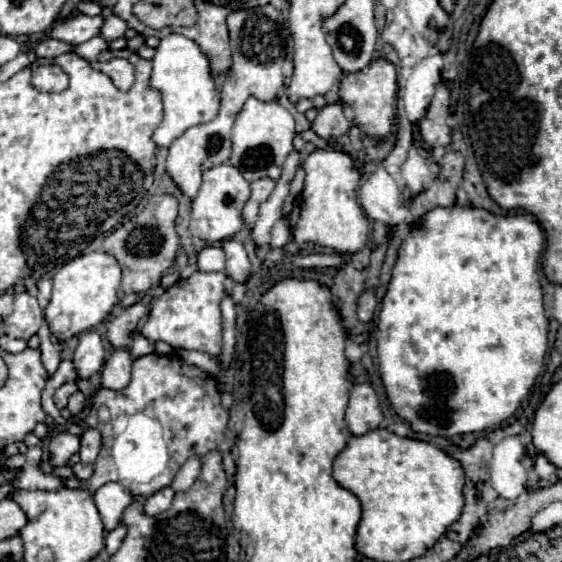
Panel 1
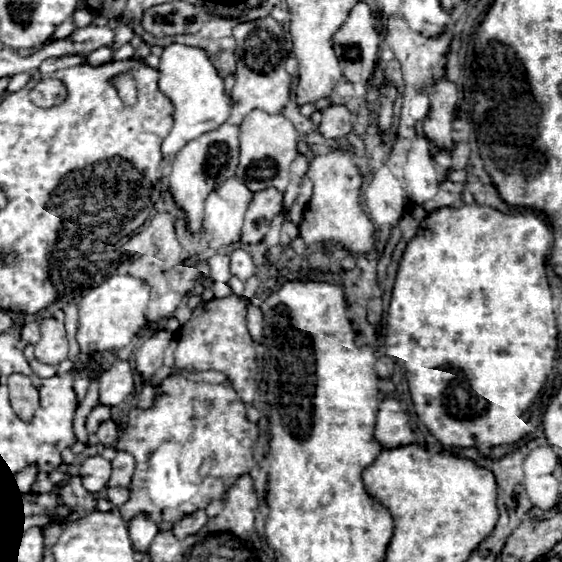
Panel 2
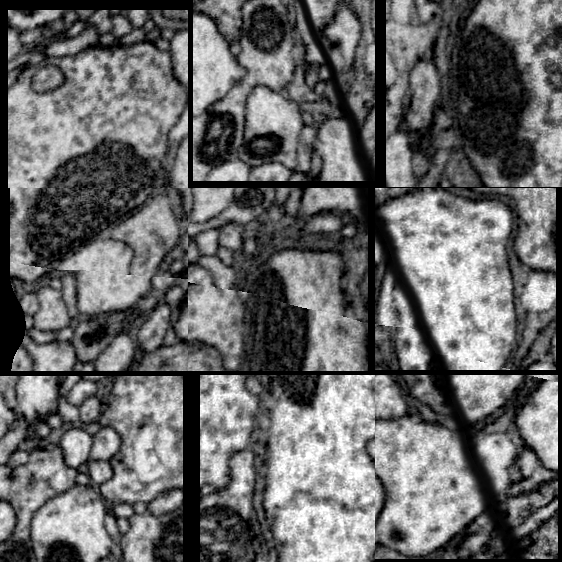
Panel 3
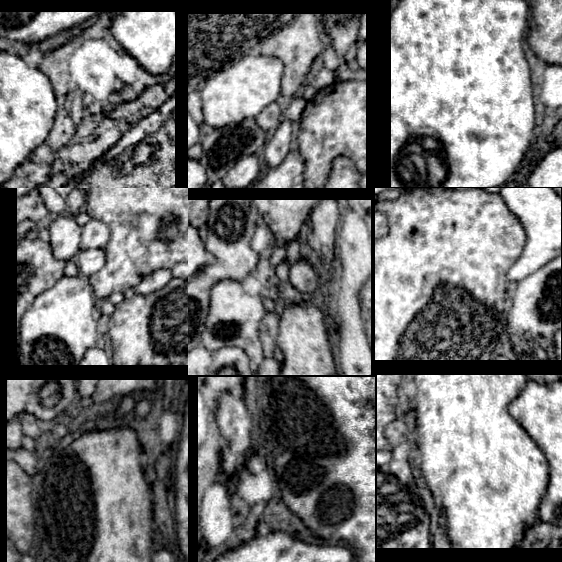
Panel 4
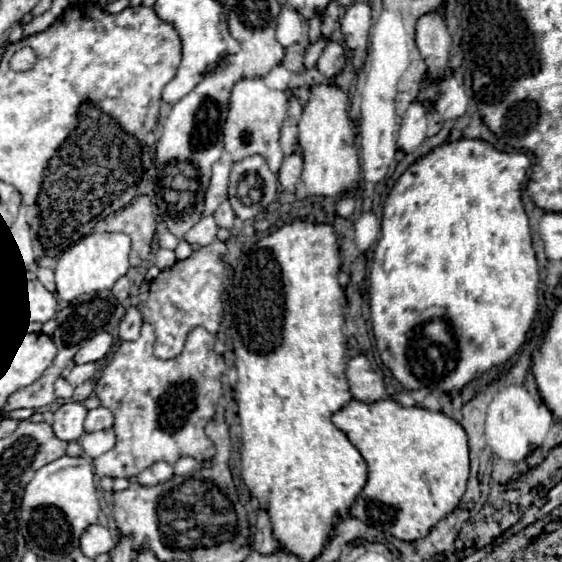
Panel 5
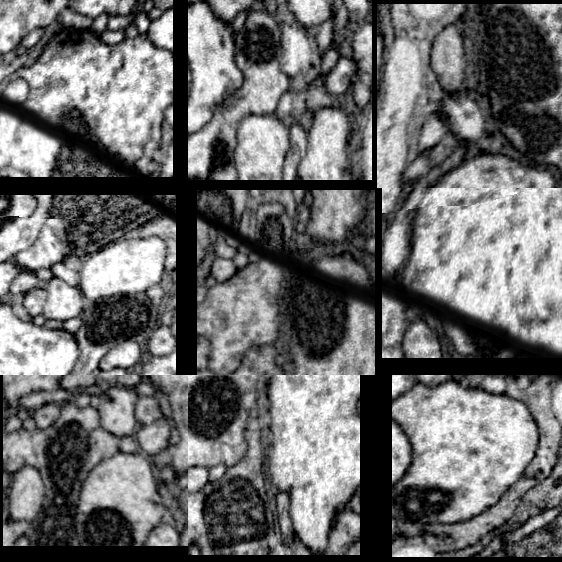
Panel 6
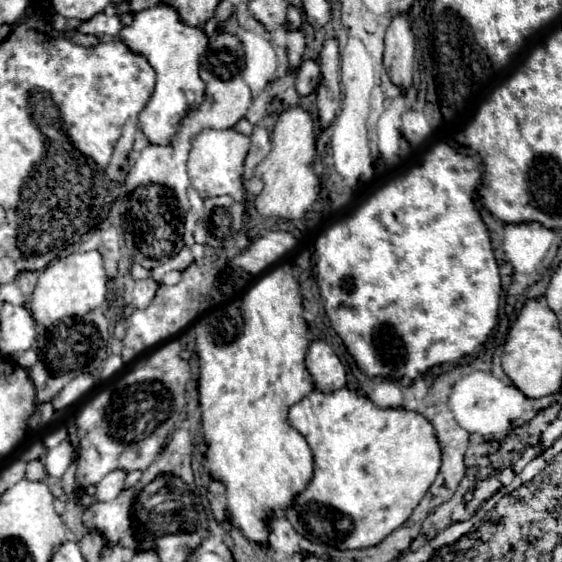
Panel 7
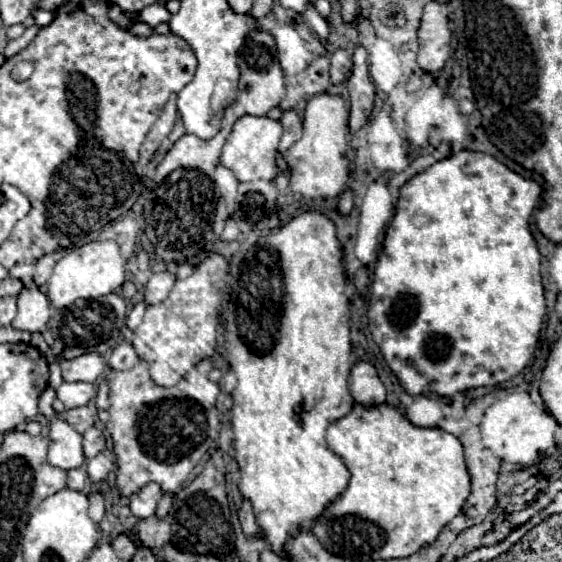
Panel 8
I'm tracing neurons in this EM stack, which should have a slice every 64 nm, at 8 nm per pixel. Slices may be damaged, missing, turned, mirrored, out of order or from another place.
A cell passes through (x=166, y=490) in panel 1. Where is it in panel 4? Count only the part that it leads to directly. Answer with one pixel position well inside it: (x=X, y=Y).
(x=159, y=279)

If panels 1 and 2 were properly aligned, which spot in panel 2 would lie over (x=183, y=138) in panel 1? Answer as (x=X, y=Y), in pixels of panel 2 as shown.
(x=188, y=150)

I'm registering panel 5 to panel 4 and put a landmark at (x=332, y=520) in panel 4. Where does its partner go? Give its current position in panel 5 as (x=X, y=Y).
(x=516, y=135)

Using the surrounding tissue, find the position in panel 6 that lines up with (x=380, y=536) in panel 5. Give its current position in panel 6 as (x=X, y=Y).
(x=424, y=527)

